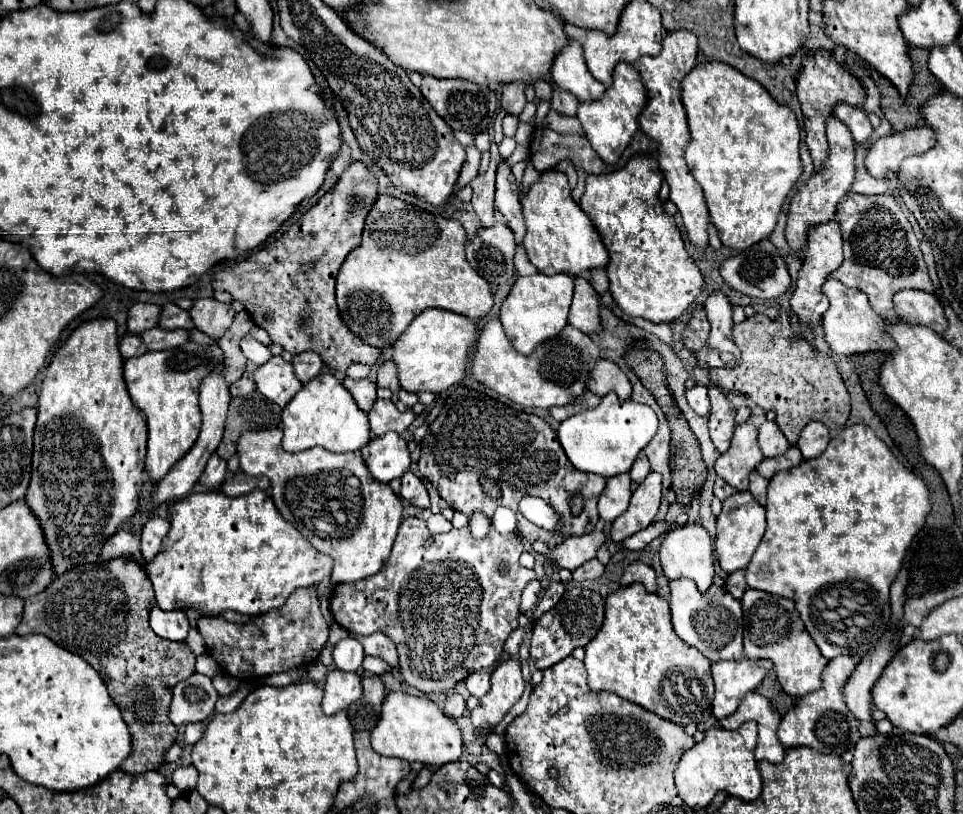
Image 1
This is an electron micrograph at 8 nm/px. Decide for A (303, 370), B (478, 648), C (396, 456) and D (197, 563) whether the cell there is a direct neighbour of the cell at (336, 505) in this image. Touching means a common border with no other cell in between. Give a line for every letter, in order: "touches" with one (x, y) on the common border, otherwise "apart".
A: apart
B: touches (383, 563)
C: touches (369, 471)
D: touches (301, 533)

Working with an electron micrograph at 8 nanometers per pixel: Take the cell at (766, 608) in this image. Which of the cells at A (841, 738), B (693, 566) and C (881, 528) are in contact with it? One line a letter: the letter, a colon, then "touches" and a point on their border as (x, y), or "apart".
A: touches (821, 683)
B: apart
C: touches (799, 616)

